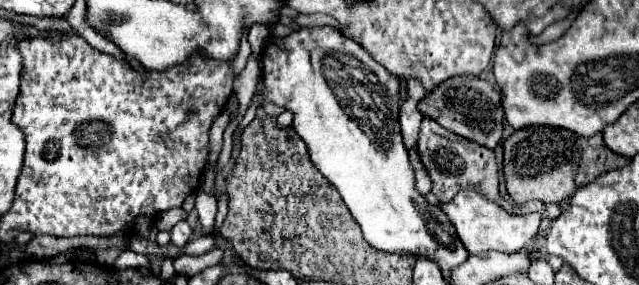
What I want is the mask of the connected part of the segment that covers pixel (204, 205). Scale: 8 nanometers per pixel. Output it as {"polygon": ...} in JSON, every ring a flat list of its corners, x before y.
{"polygon":[[198,191,196,193,196,209,200,219,206,219,206,223,202,223,204,229,212,229,214,227,214,217,216,217,216,199,210,193]]}

